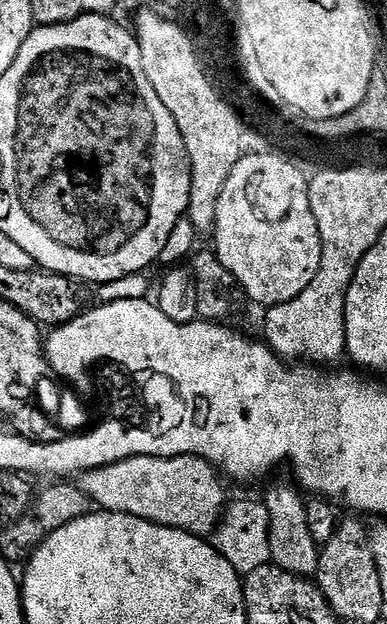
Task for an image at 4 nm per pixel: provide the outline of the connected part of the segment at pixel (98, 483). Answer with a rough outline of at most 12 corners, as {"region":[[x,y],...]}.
{"region":[[132,456],[81,471],[101,509],[201,538],[226,507],[200,456]]}

